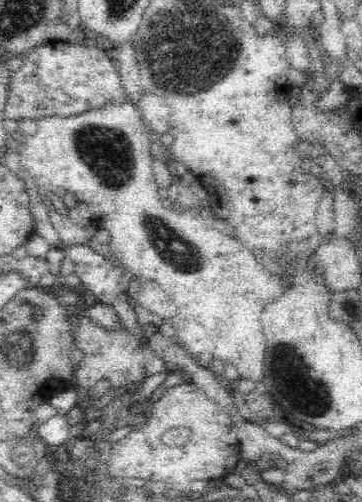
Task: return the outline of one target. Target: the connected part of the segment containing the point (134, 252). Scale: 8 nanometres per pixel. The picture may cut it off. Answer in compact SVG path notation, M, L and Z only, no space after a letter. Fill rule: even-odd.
M129 99L122 104L113 104L113 102L107 102L103 107L84 111L79 115L72 115L71 117L61 116L49 116L36 119L37 131L34 135L26 136L25 142L19 145L19 149L16 150L20 155L20 166L24 171L29 173L29 176L33 177L36 183L36 189L39 195L43 195L43 199L49 195L47 191L57 191L57 187L69 191L76 196L79 203L87 204L91 208L91 217L89 225L92 228L107 229L110 233L110 240L108 241L110 255L107 257L108 261L119 267L123 272L127 273L131 271L133 273L132 279L141 279L141 285L144 281L153 280L169 294L173 303L177 306L177 315L170 317L166 324L170 326L172 330L171 337L177 341L180 347L184 348L187 353L198 358L201 353L209 353L213 359L219 359L223 364L231 363L237 368L238 377L243 379L250 379L252 382L263 382L264 379L264 357L266 354L266 337L262 329L259 317L261 311L275 299L279 299L279 295L283 293L283 287L281 286L281 279L269 271L265 271L265 268L257 263L255 254L249 248L245 247L242 243L239 243L235 238L227 236L223 233L219 233L217 229L213 229L211 225L203 222L201 215L199 215L196 208L189 208L185 206L185 210L182 213L175 213L173 210L168 210L162 205L162 200L157 192L159 185L155 182L155 176L152 168L151 155L151 132L145 125L139 110L136 108Z

